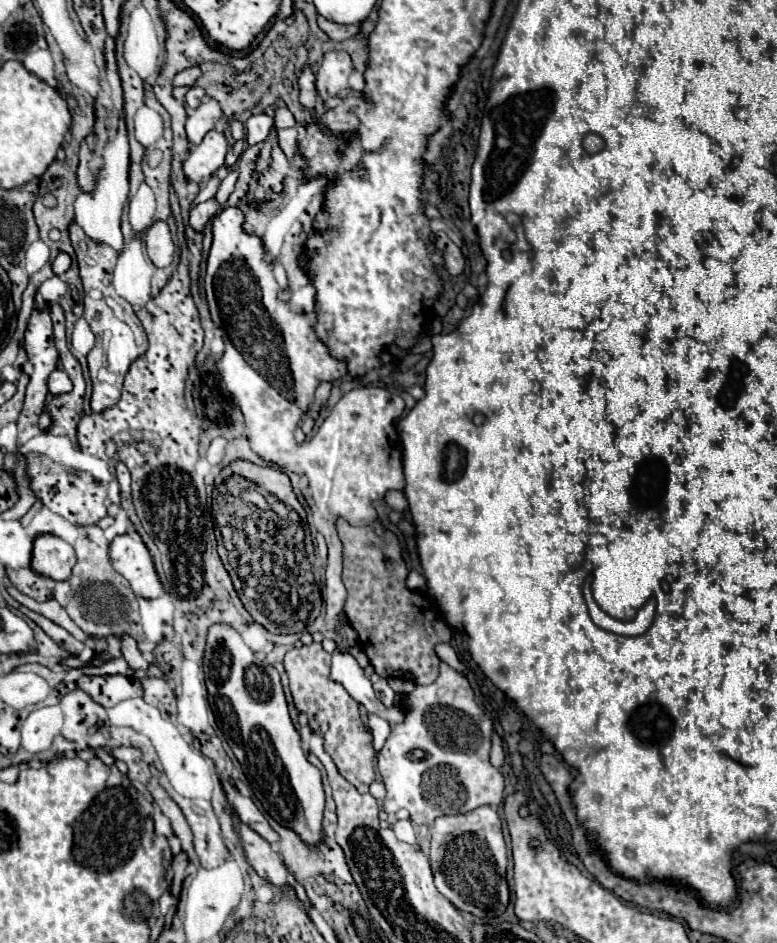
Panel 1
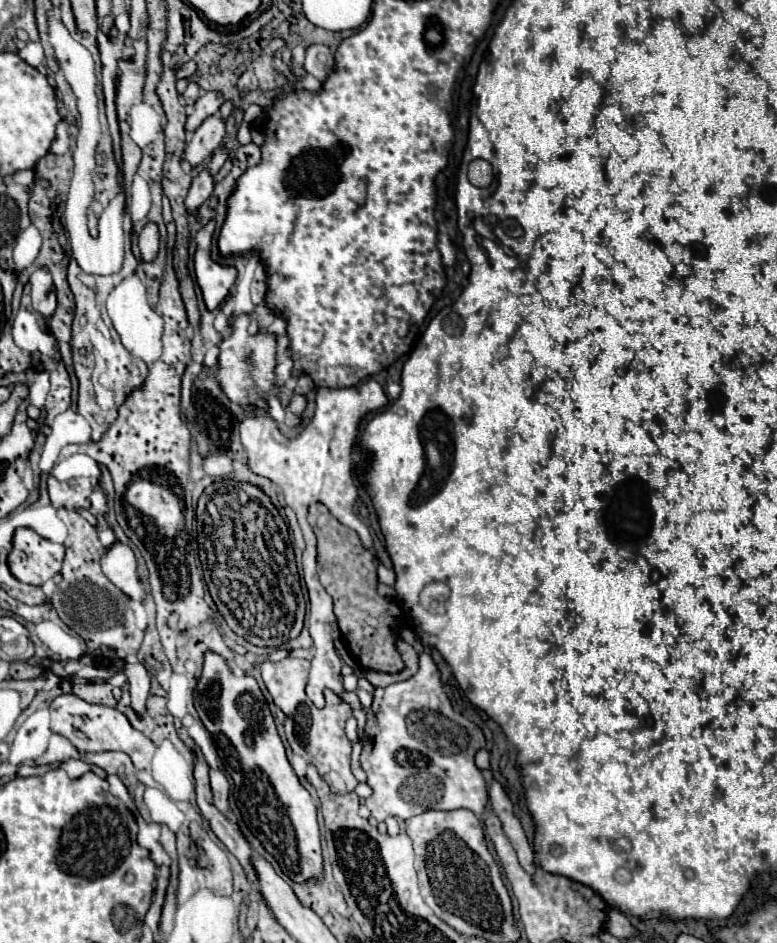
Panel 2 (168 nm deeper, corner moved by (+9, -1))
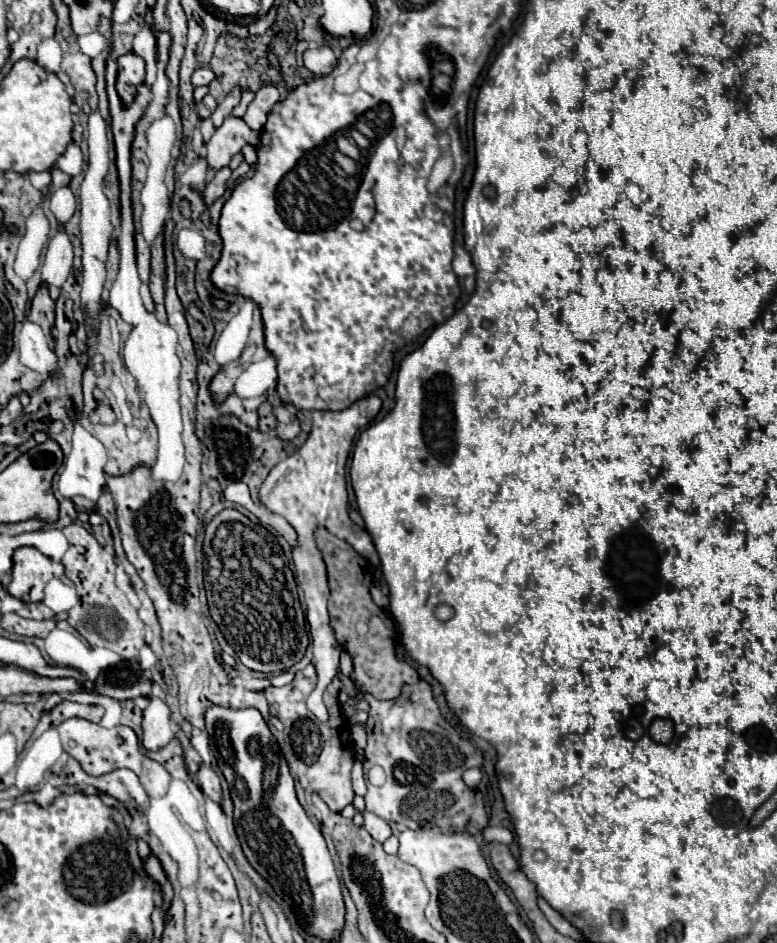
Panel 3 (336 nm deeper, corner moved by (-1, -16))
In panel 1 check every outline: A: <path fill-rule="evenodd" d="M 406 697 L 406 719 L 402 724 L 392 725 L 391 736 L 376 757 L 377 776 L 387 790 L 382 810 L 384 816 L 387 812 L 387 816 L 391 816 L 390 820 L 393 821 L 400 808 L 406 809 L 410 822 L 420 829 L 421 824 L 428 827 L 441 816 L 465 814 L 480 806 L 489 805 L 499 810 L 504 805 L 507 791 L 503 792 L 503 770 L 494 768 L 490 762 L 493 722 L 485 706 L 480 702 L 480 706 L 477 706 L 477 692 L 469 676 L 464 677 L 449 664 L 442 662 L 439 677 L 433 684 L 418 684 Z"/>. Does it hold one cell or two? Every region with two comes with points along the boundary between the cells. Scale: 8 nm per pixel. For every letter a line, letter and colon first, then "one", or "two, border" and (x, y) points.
A: one

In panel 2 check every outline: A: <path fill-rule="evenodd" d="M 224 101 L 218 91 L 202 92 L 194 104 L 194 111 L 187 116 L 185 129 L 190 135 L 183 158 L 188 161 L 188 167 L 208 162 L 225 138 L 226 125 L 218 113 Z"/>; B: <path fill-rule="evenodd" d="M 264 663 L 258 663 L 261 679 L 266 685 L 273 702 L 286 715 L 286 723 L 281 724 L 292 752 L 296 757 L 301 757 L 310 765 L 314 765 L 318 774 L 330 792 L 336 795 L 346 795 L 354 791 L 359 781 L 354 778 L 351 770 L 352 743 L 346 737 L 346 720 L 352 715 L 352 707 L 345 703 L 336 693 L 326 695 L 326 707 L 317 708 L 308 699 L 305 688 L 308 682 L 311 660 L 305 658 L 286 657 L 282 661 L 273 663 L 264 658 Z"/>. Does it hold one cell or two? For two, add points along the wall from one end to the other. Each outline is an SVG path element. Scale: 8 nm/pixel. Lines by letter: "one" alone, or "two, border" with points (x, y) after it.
A: two, border (217, 113), (215, 112), (208, 116), (189, 133)
B: one

